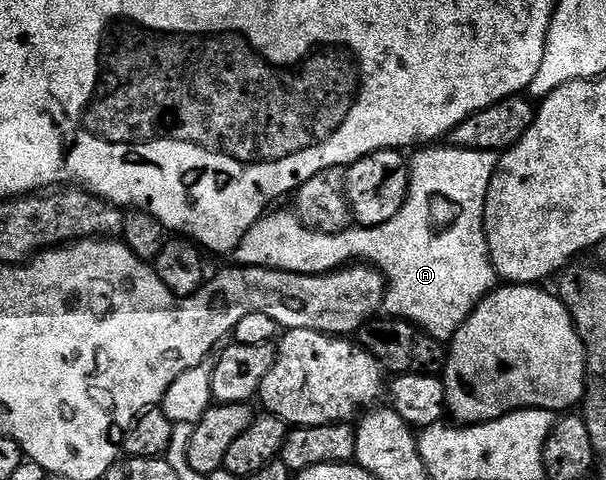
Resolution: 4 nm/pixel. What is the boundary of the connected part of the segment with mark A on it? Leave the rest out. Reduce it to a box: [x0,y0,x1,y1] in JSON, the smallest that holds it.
[232,145,499,341]

